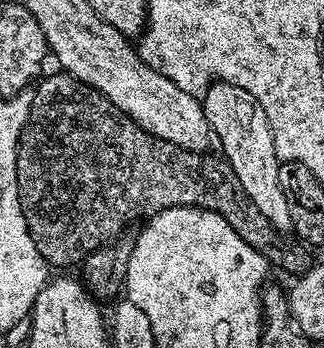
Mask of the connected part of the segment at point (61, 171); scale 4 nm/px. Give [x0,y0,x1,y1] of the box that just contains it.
[16,70,308,274]

